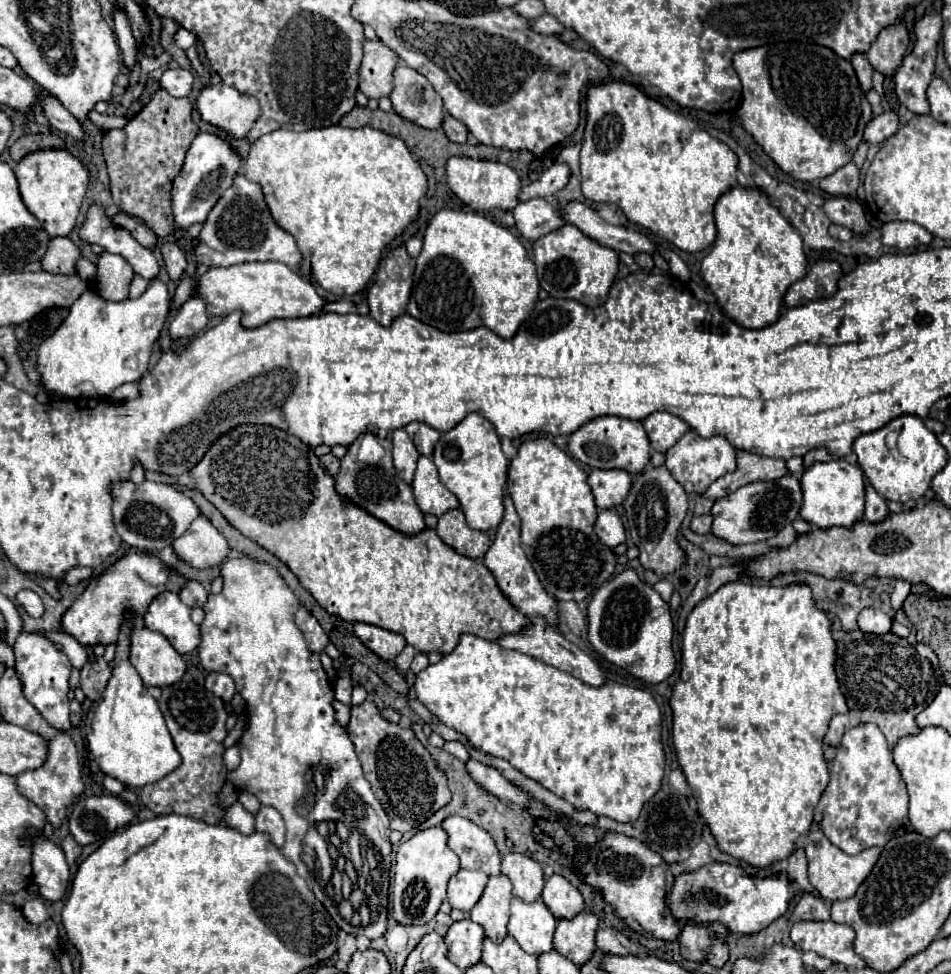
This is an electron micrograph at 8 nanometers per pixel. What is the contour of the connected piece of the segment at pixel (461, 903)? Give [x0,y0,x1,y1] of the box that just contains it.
[448,870,488,912]

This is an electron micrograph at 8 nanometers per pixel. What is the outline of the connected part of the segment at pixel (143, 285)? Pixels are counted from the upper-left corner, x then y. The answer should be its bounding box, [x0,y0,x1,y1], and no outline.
[130,276,148,298]

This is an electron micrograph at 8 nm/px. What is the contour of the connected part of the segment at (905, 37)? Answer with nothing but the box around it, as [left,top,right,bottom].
[866,24,910,76]

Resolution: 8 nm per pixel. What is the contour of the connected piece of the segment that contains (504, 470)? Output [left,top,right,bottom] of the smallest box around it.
[432,412,508,530]

